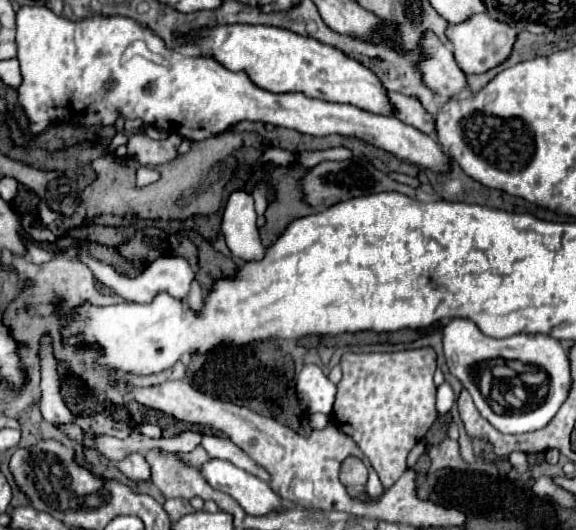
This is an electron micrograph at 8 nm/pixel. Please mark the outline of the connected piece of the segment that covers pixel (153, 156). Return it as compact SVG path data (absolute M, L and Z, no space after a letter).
M171 133L167 139L153 141L147 135L131 135L127 143L127 155L137 159L143 165L163 165L179 157L179 145L181 137Z

